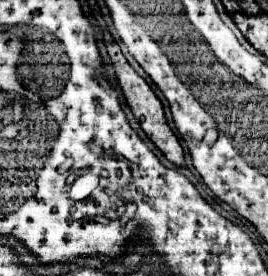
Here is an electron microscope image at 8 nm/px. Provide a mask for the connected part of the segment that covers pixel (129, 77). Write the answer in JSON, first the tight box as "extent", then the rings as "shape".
{"extent":[107,42,185,166],"shape":[[[115,42],[107,46],[107,52],[109,52],[111,60],[113,60],[115,74],[117,74],[117,78],[119,78],[119,86],[121,86],[125,98],[127,98],[127,104],[129,104],[131,112],[135,114],[135,118],[139,120],[143,132],[149,136],[149,140],[163,152],[163,156],[165,156],[171,164],[175,164],[175,166],[185,166],[185,160],[183,160],[183,148],[181,148],[177,136],[173,134],[173,130],[169,128],[167,120],[165,120],[165,114],[163,114],[163,104],[159,102],[159,98],[155,96],[155,92],[153,92],[153,90],[147,86],[147,82],[131,68],[131,64],[125,60],[121,48],[119,48]]]}

